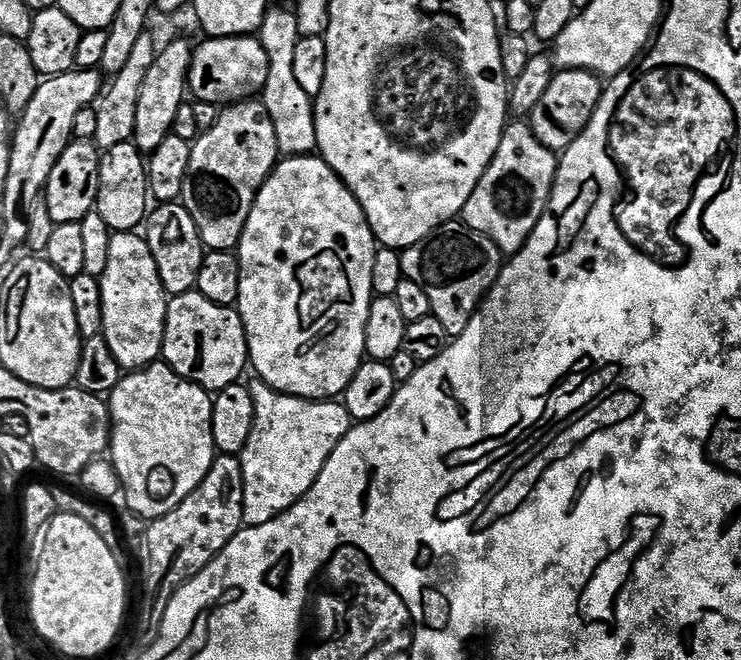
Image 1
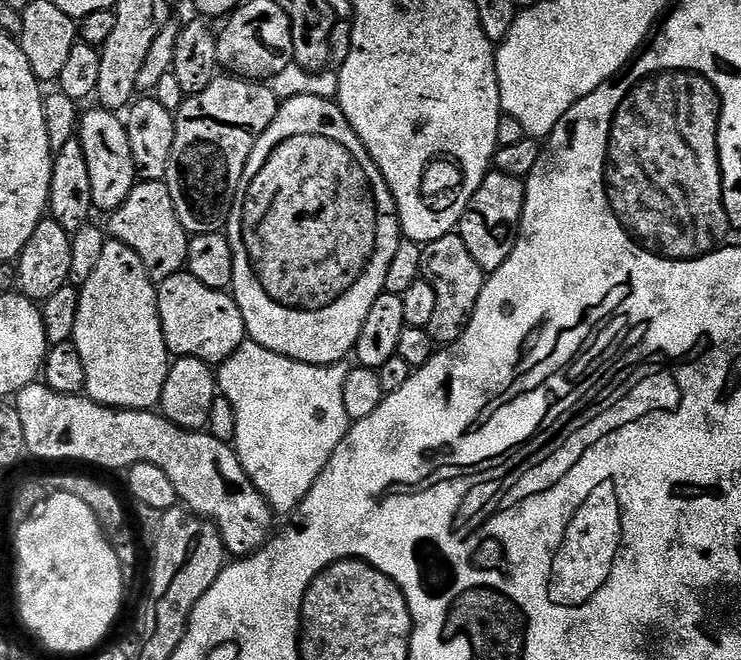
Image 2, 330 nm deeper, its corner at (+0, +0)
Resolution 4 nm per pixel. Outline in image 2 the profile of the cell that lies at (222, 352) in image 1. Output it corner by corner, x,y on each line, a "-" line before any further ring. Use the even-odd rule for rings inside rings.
186,270
159,281
156,305
160,308
162,334
173,357
189,356
219,366
246,339
242,310
238,310
236,297
227,291
219,292
210,286
202,286
202,282

